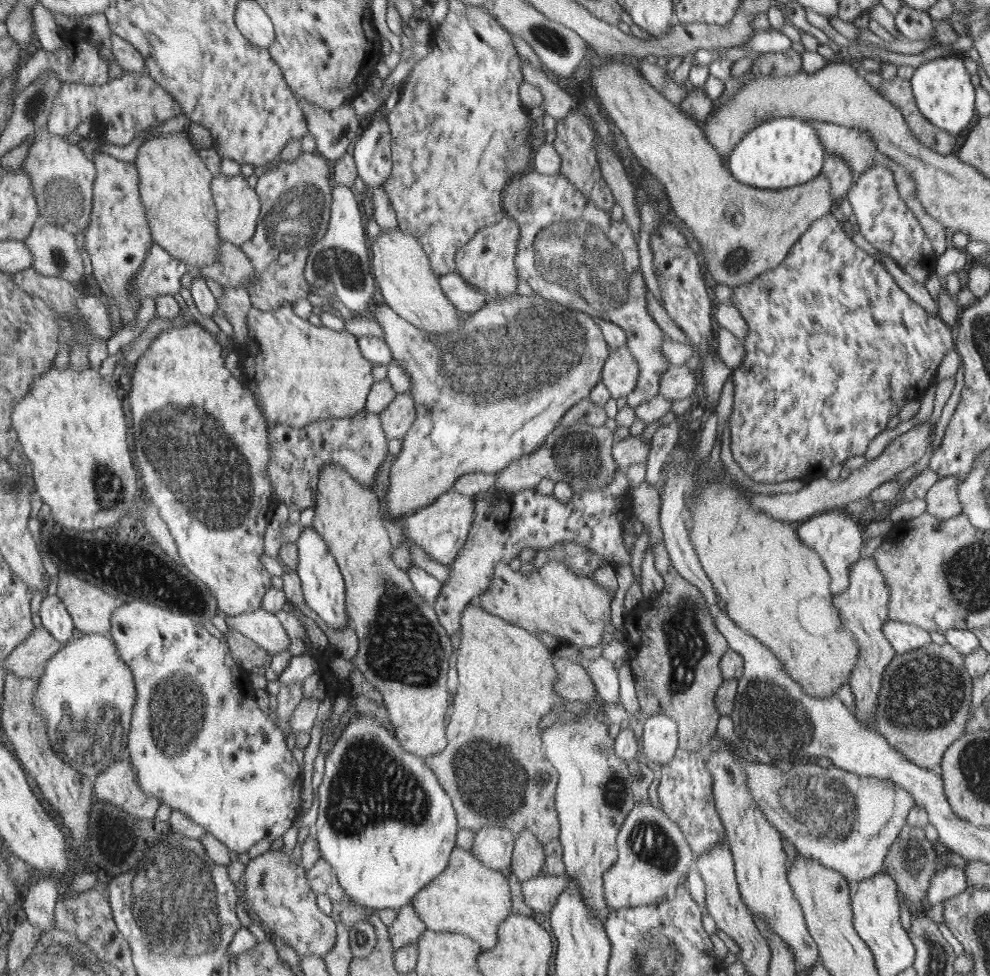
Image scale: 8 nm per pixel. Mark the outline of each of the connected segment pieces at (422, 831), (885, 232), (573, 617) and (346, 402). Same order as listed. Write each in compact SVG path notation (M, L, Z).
M360 713L356 719L352 719L352 723L348 723L348 727L343 729L337 740L335 746L332 747L332 751L325 758L324 777L318 789L320 803L315 824L320 858L328 862L333 868L340 886L344 889L350 900L363 906L371 906L375 910L381 908L399 910L405 904L411 903L424 887L431 883L436 876L442 875L446 870L451 860L451 855L454 854L455 847L457 846L456 839L460 829L458 814L455 812L451 797L448 796L443 785L439 783L435 772L424 763L424 757L406 751L396 736L392 736L386 729L386 726L376 721L374 716Z
M874 164L853 181L847 199L851 202L862 236L878 251L888 254L916 282L925 284L935 272L937 255L916 214L906 206L898 192L894 174L884 164Z
M549 561L542 567L535 568L533 565L514 571L510 563L496 563L495 578L492 579L491 587L480 595L474 602L487 612L503 617L511 624L519 625L532 634L540 637L540 632L554 634L558 638L564 638L576 646L600 645L604 636L604 628L610 622L610 606L614 600L615 593L604 590L591 576L578 576L569 569L562 561Z
M282 304L278 309L272 311L264 311L252 307L247 316L248 340L244 342L238 350L242 358L242 376L243 381L248 383L248 388L252 392L256 392L256 399L260 399L260 406L264 407L265 415L268 416L270 424L284 423L294 426L294 428L304 428L306 424L314 422L314 420L330 420L332 418L350 418L358 412L362 412L366 408L366 398L372 385L374 384L374 365L371 360L363 355L363 351L359 348L358 337L346 330L336 331L328 327L315 326L308 319L300 317L290 304Z

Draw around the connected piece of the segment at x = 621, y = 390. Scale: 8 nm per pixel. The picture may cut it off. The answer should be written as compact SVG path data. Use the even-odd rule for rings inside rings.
M622 345L610 351L610 358L604 364L600 379L610 391L610 396L618 399L630 395L635 390L639 374L639 363L632 356L631 349Z

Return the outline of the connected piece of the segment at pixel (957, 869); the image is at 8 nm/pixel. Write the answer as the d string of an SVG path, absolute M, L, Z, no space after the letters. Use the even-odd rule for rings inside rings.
M963 865L946 866L944 870L934 873L931 878L925 903L927 907L942 903L944 900L964 892L968 886Z

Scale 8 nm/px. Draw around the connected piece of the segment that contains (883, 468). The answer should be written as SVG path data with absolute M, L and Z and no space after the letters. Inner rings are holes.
M924 422L918 427L912 427L906 433L895 438L875 460L867 462L863 468L854 473L851 472L845 480L840 478L832 482L832 480L827 480L822 476L806 483L806 486L795 494L774 494L773 496L751 494L752 508L756 508L756 513L765 513L768 517L775 518L776 521L798 525L824 511L837 509L854 500L867 499L872 496L876 488L887 481L894 480L896 475L913 466L927 453L927 446L932 444L932 435L934 435L932 432L933 424L936 423Z

